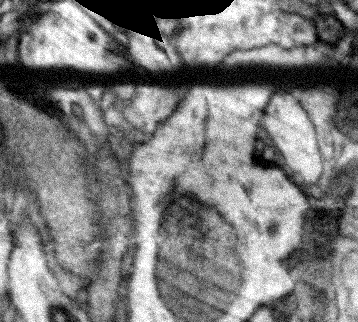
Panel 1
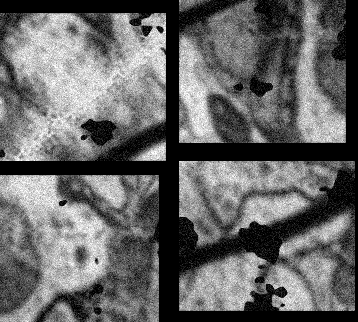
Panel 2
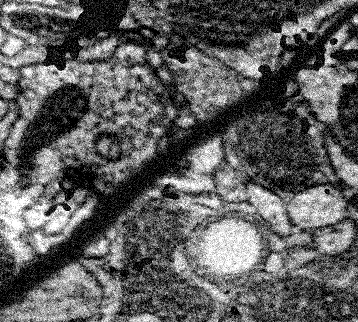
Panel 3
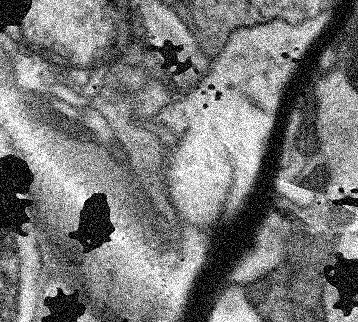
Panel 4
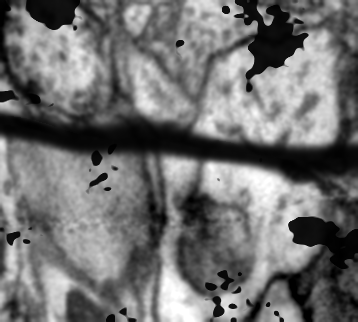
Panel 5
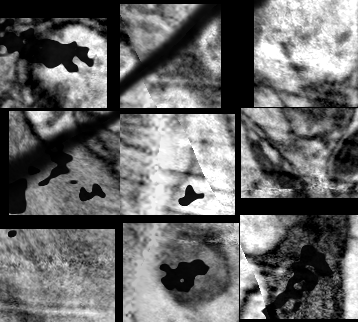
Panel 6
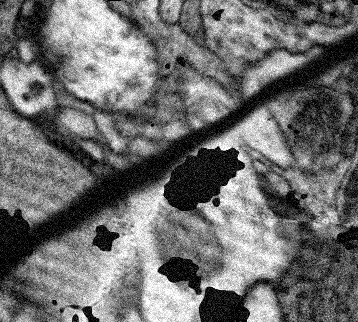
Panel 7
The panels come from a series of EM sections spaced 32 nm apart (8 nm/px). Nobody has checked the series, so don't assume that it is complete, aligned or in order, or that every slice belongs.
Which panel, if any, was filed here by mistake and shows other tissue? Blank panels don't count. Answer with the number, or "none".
3

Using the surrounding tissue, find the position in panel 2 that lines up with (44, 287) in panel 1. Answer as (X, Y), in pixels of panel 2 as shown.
(204, 76)

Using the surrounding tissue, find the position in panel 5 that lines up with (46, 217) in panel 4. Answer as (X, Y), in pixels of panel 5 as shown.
(25, 171)

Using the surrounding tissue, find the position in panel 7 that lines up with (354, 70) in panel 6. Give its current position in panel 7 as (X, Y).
(342, 75)

